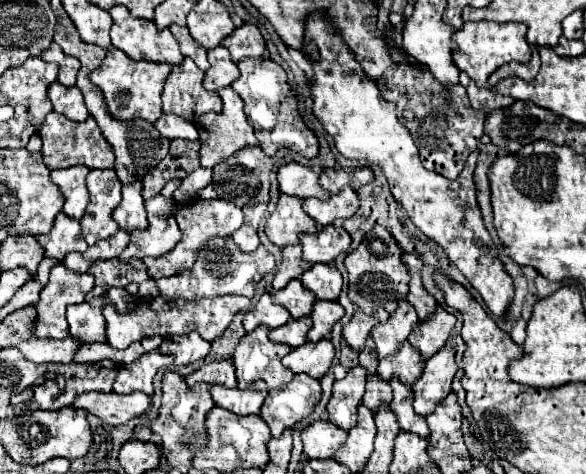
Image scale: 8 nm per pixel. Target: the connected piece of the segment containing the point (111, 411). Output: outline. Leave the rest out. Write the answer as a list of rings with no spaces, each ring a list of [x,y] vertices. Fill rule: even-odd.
[[[86,392],[78,396],[72,406],[88,410],[90,414],[98,416],[104,424],[120,426],[130,422],[132,418],[146,414],[150,408],[150,398],[144,392],[132,392],[126,396],[120,396],[116,392],[110,394]]]

